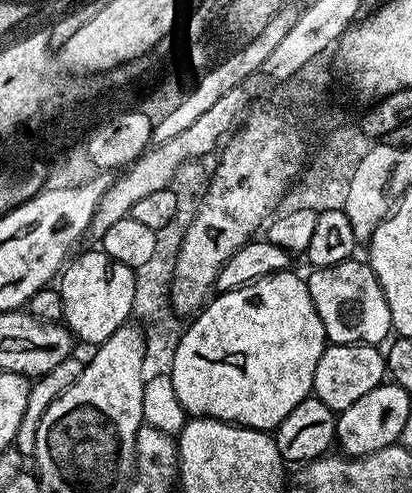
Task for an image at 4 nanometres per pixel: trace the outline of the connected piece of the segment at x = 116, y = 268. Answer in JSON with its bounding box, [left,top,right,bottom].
[60,249,135,345]

